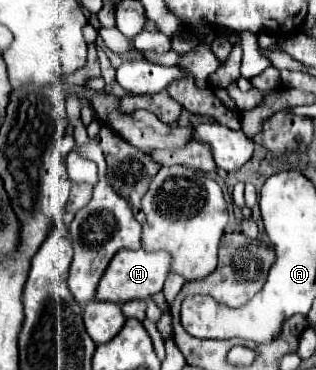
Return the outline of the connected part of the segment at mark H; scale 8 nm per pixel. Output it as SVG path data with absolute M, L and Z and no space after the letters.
M121 249L113 261L109 263L109 269L105 277L101 279L101 285L97 289L99 301L113 301L113 303L125 303L133 299L147 299L161 291L165 279L171 273L171 255L167 251L145 251L145 249Z

